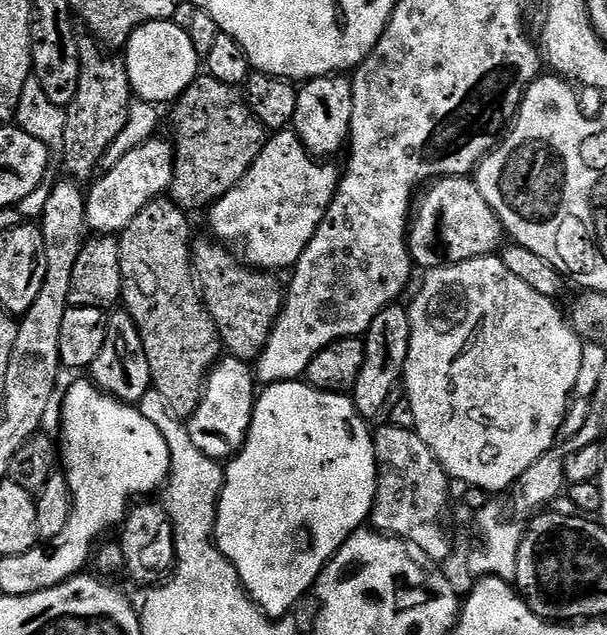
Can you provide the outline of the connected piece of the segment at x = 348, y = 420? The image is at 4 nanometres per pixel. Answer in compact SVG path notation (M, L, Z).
M283 380L280 384L266 385L258 393L253 418L249 426L247 442L237 455L232 456L225 468L225 476L229 481L229 496L231 492L231 552L229 559L237 570L239 581L243 589L251 597L251 601L260 608L265 615L272 618L282 618L292 611L291 607L310 593L315 587L315 579L321 570L330 562L338 548L368 523L371 507L375 501L375 487L377 486L377 466L375 465L375 447L371 441L373 435L368 421L359 415L355 408L355 401L350 395L342 392L322 392L299 380Z

